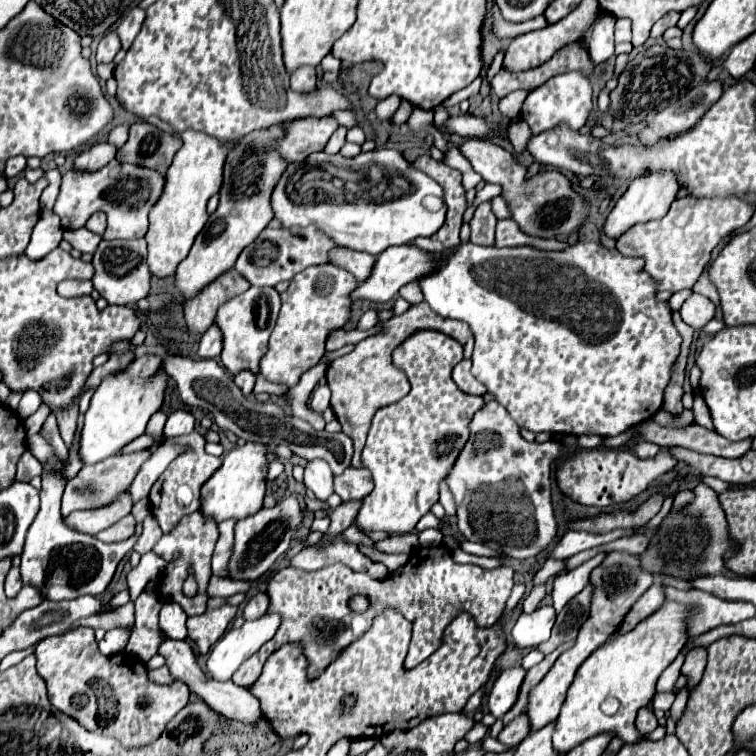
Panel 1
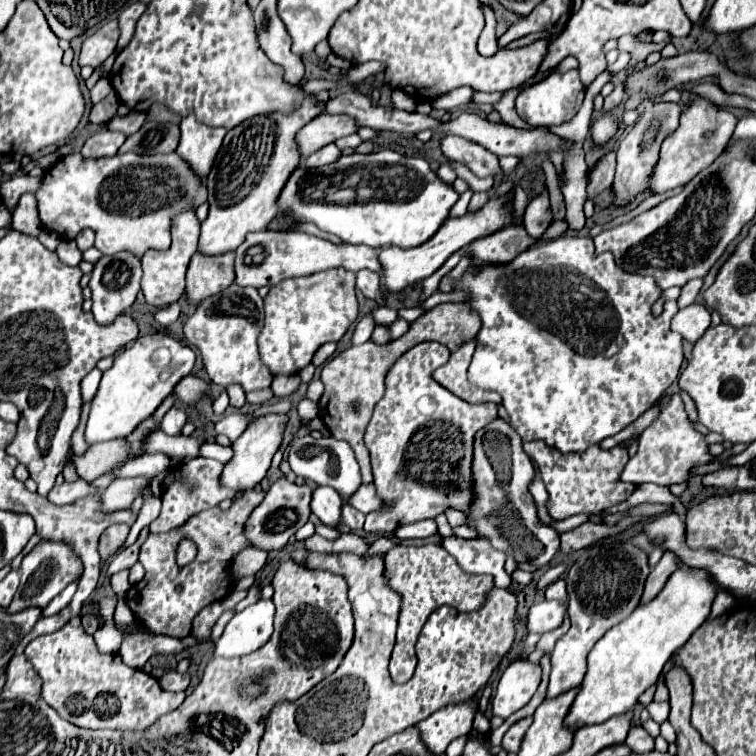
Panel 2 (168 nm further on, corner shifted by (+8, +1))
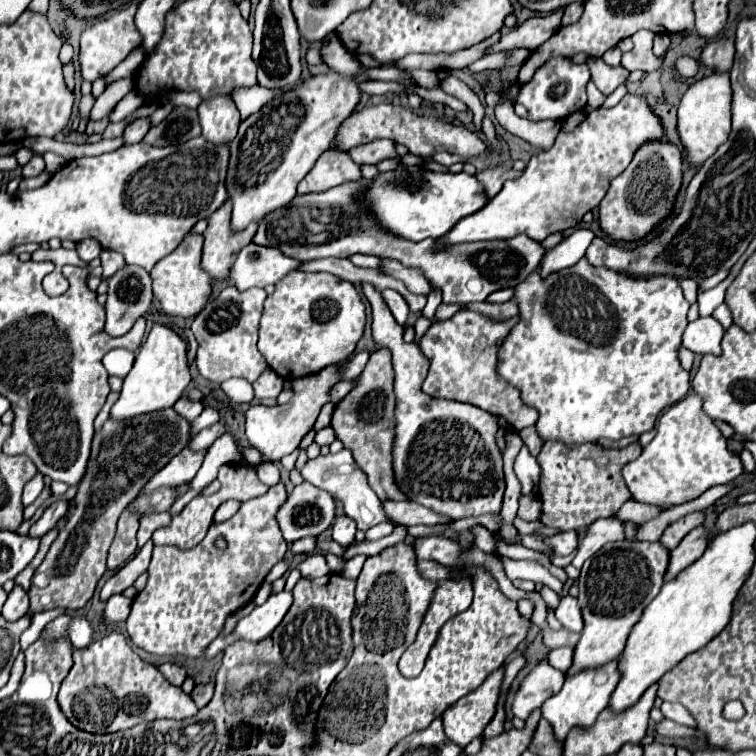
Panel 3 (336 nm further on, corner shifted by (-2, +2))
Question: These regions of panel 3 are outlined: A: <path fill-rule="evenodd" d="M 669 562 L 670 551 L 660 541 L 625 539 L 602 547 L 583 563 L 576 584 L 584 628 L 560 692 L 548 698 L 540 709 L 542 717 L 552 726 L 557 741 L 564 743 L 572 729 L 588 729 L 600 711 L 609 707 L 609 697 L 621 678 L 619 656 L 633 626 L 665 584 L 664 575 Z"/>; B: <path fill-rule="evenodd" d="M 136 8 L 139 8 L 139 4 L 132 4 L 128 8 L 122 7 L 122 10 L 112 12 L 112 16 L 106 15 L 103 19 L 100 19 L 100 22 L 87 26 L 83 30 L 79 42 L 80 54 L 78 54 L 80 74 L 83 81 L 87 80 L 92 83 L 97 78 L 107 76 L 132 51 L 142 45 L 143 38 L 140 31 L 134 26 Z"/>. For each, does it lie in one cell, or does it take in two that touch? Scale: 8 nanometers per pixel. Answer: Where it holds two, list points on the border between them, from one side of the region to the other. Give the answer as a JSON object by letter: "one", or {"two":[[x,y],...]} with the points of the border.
{"A":{"two":[[617,660],[615,658],[611,659],[601,665],[582,668],[574,673],[566,674]]},"B":"one"}

